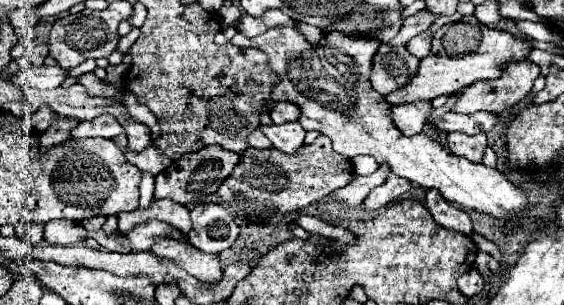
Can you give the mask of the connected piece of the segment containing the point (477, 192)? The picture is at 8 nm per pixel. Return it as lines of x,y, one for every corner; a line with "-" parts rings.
281,27
281,29
269,29
267,33
259,37
243,37
243,33
237,31
237,35
231,39
233,45
237,47
257,47
269,55
269,63
275,69
275,73
281,75
281,83
273,89
273,101
291,101
299,105
301,117
299,123
305,131
319,131
327,135
333,141
333,149
339,155
345,157
355,157
355,155
371,155
377,159
377,163
387,163
391,171
399,177
405,177
425,189
437,189
449,203
459,205
463,209
471,209
475,213
489,215
493,219
503,219
511,221
515,217
521,217
529,207
529,195
511,183
505,173
499,169
485,167
483,163
471,163
463,157
451,155
447,149
443,149
435,139
431,139
427,133
419,133
413,137
403,135
397,125
391,121
391,105
385,101
383,95
375,93
371,89
371,59
375,57
381,41
375,37
347,37
347,33
327,33
319,45
311,45
297,29
291,27

